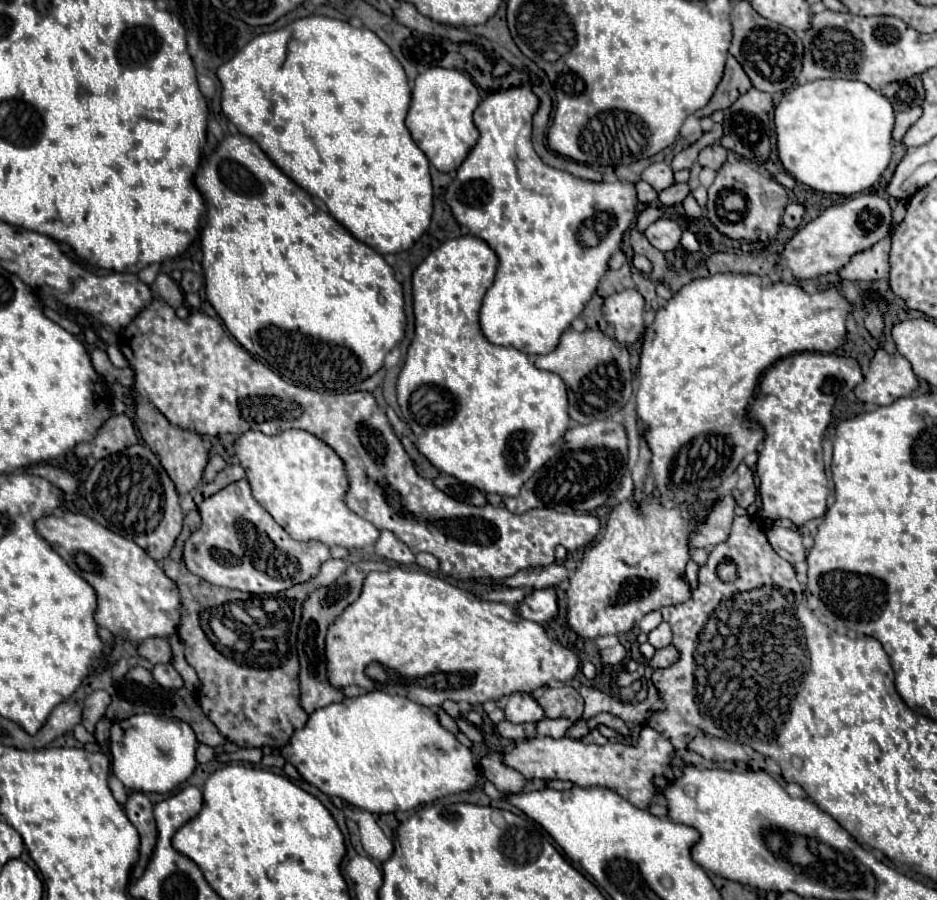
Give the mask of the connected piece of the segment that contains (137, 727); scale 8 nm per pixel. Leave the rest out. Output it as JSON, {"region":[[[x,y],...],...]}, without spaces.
{"region":[[[152,713],[132,715],[112,723],[110,729],[110,757],[112,773],[126,789],[144,793],[168,793],[186,781],[196,769],[196,735],[184,721],[156,717]]]}

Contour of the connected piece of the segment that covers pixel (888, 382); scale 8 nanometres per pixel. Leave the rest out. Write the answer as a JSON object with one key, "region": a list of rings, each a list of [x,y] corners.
{"region":[[[882,335],[874,359],[864,381],[854,387],[858,401],[874,405],[890,405],[898,397],[910,395],[918,387],[918,379],[910,363],[902,355],[888,355],[883,348],[886,335]]]}

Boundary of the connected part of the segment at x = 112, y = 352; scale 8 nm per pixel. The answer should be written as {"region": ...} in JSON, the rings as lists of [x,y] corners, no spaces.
{"region":[[[117,344],[107,345],[106,352],[111,360],[112,364],[117,368],[124,368],[128,366],[128,361],[125,357],[123,357],[123,353]]]}

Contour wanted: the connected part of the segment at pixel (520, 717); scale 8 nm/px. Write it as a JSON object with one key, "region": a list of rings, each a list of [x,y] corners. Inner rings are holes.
{"region":[[[512,693],[504,705],[506,719],[512,723],[538,723],[544,719],[544,709],[530,693]]]}

